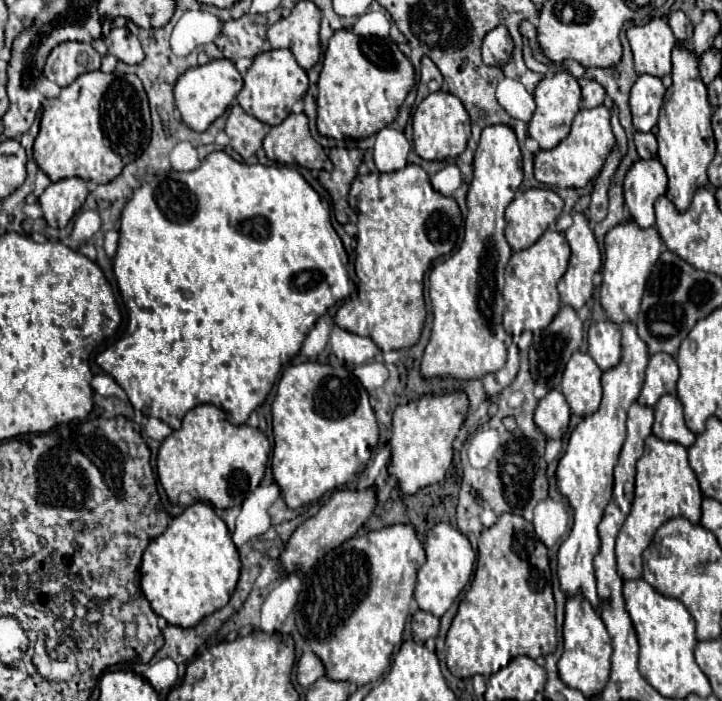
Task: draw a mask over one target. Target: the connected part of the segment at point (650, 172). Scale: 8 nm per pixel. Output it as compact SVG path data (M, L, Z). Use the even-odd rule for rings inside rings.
M657 157L637 159L623 181L625 203L639 227L655 225L653 203L667 189L667 173Z

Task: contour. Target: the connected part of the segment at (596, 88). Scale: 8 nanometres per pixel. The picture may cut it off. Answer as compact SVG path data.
M587 81L583 85L583 99L581 99L581 107L583 109L593 109L605 103L605 91L597 81Z

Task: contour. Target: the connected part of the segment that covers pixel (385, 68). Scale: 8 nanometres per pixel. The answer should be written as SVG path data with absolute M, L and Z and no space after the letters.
M349 29L335 31L329 39L319 75L318 132L336 140L375 135L375 131L393 123L413 83L413 65L391 39L357 37Z

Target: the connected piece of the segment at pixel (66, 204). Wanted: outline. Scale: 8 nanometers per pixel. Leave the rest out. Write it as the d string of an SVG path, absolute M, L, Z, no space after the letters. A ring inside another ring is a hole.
M61 179L51 183L41 195L39 205L49 227L65 227L69 219L79 211L87 197L87 185L83 179Z

